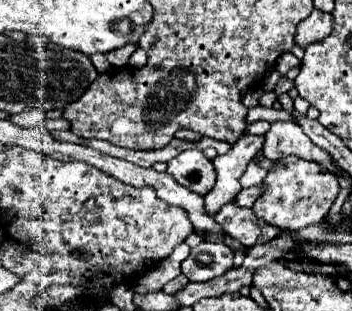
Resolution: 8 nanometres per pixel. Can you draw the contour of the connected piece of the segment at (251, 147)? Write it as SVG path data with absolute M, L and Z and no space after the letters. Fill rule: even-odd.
M242 134L228 154L214 158L218 178L212 192L204 196L204 204L210 214L216 214L224 204L228 204L242 190L238 178L244 174L250 160L258 152L262 152L262 144L264 144L264 136Z

